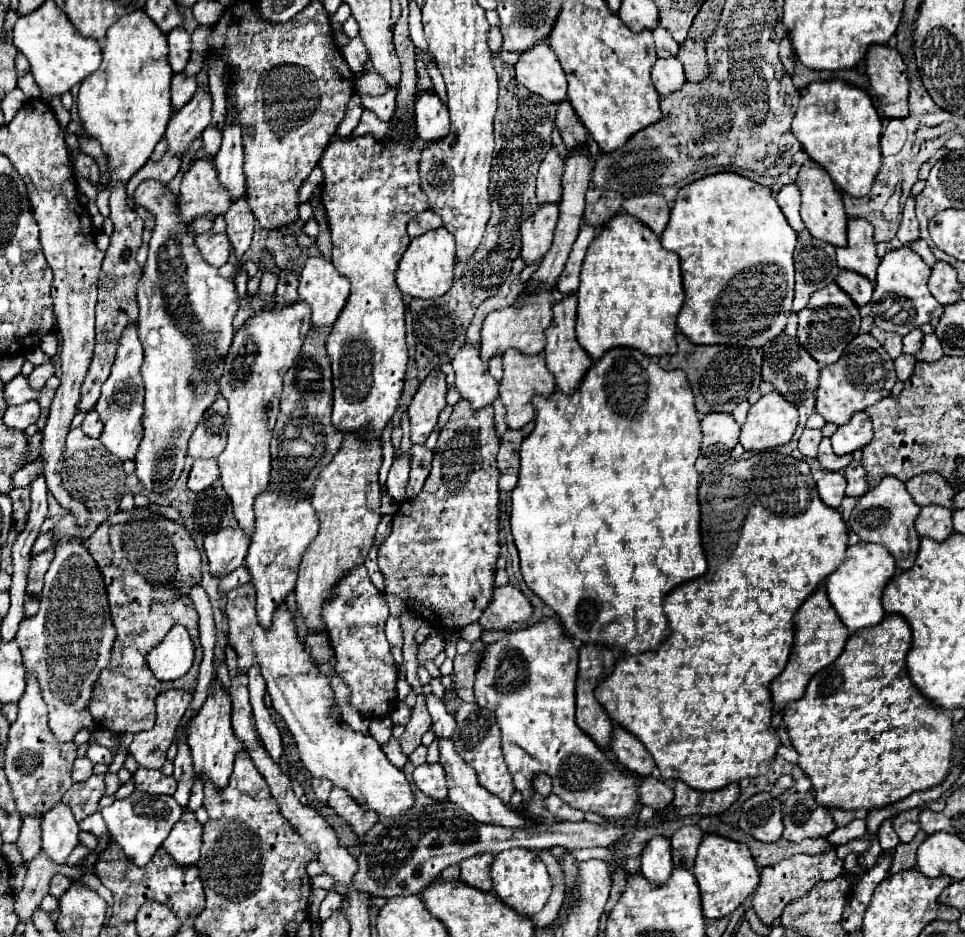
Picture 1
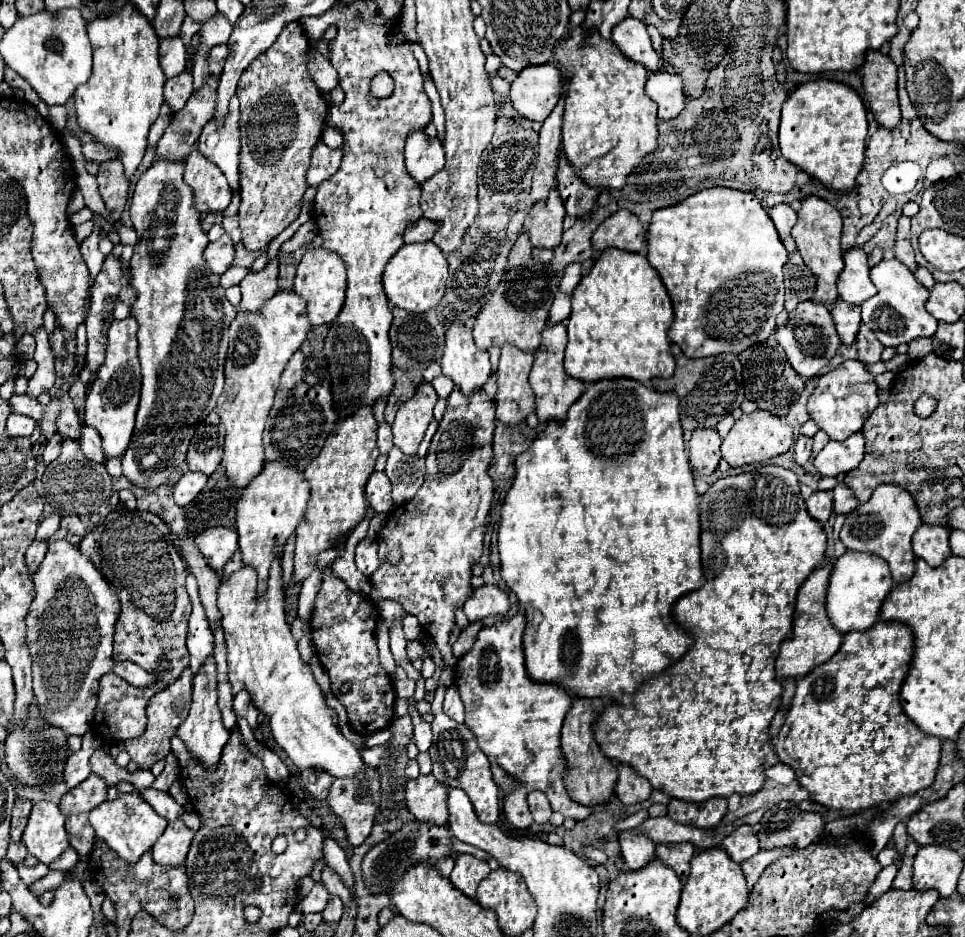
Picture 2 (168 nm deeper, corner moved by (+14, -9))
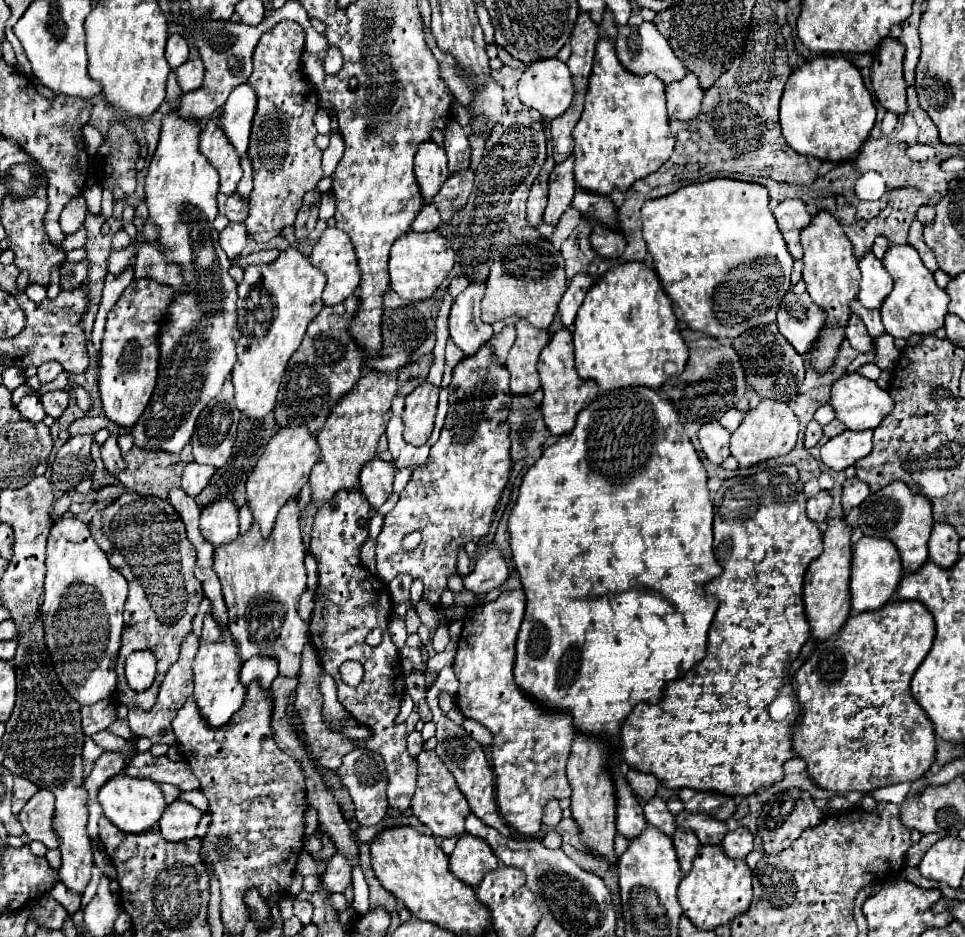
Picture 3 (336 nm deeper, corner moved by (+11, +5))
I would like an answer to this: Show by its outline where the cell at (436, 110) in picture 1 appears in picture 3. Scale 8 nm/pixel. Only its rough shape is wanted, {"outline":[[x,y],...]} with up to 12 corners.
{"outline":[[433,141],[415,155],[423,203],[449,177],[445,149]]}

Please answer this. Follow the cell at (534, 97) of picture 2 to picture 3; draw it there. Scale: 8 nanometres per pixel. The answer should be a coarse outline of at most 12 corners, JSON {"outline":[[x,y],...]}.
{"outline":[[559,59],[527,65],[519,99],[547,121],[573,103],[569,67]]}

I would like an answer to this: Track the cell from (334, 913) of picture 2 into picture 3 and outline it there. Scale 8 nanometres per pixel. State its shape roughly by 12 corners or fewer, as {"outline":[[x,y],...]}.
{"outline":[[337,853],[323,875],[323,887],[343,893],[351,885],[351,861]]}

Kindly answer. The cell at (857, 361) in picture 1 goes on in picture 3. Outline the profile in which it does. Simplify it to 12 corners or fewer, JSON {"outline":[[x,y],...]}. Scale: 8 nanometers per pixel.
{"outline":[[859,373],[833,383],[829,405],[851,431],[875,429],[891,395]]}

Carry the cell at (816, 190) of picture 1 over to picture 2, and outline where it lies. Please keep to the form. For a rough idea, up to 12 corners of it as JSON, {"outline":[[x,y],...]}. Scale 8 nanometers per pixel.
{"outline":[[808,195],[792,229],[798,251],[818,279],[812,301],[838,299],[844,269],[842,217]]}

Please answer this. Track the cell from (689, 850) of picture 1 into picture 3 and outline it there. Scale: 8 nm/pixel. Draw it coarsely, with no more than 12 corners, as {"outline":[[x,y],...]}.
{"outline":[[691,829],[673,835],[681,871],[691,871],[699,839]]}

